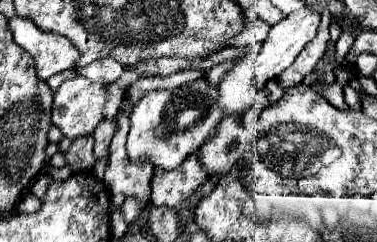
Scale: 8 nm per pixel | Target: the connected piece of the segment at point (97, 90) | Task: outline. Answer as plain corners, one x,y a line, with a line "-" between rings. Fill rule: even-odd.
86,77
64,81
54,93
52,123
70,139
90,135
102,121
106,83
92,83

